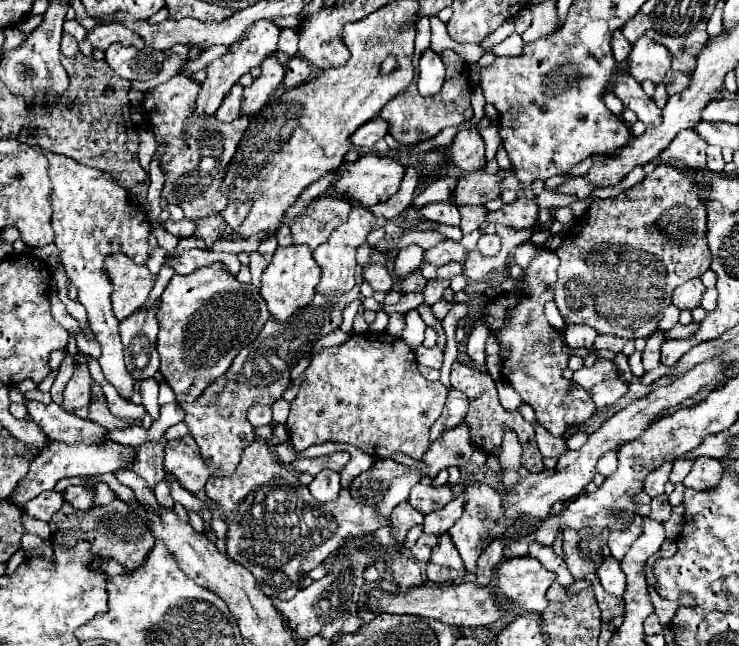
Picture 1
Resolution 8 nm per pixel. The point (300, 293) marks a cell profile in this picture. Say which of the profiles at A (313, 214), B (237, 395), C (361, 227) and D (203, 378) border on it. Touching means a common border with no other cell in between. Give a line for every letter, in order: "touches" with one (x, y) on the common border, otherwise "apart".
A: touches (303, 244)
B: touches (293, 313)
C: touches (319, 268)
D: touches (265, 302)

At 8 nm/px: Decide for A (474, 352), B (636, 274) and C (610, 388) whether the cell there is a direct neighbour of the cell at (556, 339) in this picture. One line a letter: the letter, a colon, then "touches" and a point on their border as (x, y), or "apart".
A: touches (484, 325)
B: touches (557, 274)
C: touches (592, 400)

